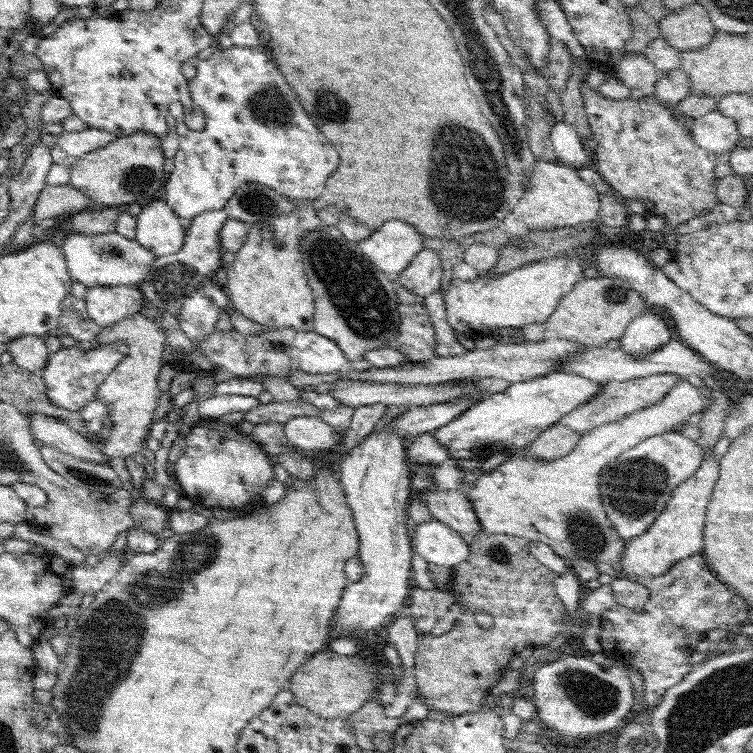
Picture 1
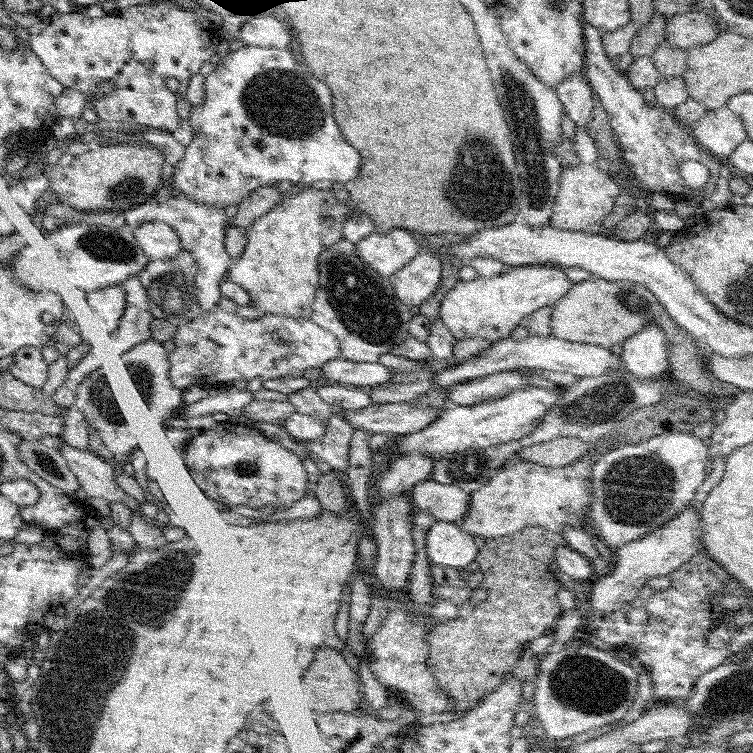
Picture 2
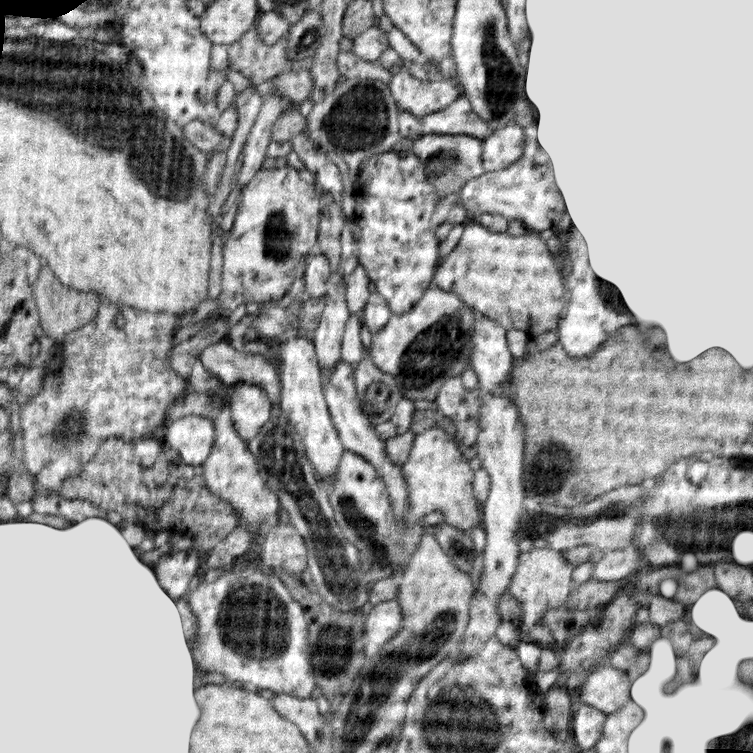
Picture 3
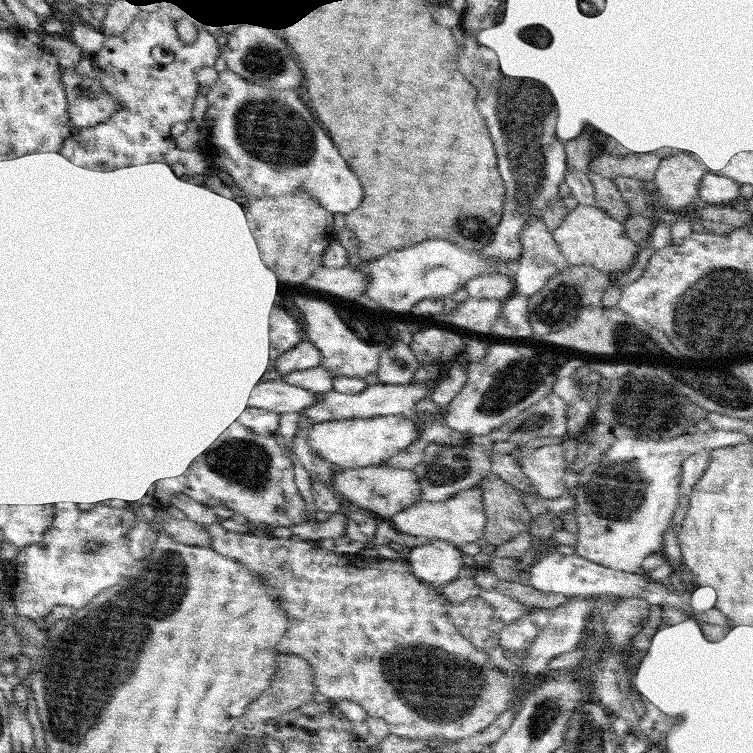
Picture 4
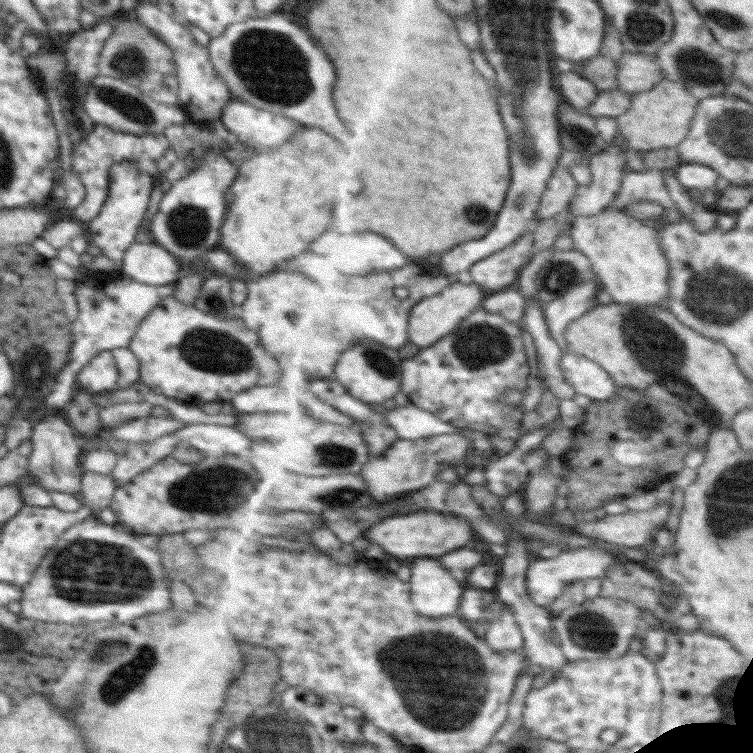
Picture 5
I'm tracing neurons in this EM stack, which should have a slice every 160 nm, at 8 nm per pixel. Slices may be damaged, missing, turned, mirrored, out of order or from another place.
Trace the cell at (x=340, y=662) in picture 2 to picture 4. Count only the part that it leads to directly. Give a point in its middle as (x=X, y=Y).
(x=292, y=687)

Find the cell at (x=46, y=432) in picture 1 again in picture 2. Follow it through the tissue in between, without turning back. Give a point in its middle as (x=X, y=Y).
(x=96, y=478)

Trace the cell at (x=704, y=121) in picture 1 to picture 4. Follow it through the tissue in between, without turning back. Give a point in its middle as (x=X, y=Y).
(x=677, y=180)

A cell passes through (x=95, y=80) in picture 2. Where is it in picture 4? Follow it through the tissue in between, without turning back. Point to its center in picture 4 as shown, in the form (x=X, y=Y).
(x=129, y=149)

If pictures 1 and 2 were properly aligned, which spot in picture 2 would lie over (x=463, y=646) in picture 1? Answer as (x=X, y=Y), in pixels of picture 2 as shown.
(x=470, y=642)

